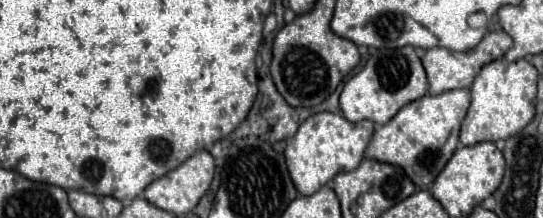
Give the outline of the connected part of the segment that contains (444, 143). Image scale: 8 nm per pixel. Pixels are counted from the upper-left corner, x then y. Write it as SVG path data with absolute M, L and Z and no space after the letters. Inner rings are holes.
M452 89L442 95L426 93L424 97L404 105L386 125L376 127L368 145L368 157L402 167L416 187L430 187L458 147L458 133L468 105L468 89Z

